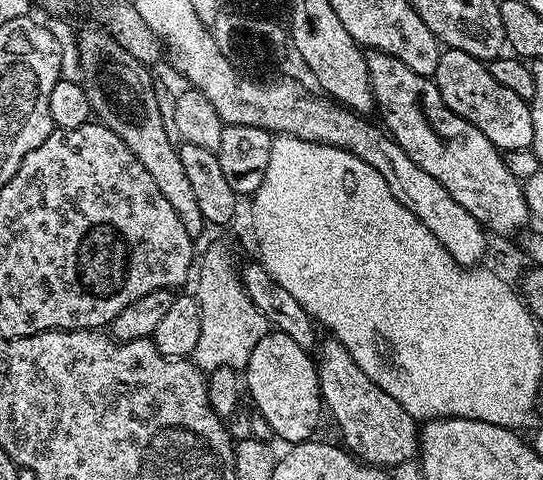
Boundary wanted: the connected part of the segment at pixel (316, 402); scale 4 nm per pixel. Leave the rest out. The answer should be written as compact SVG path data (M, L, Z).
M270 330L251 349L251 357L243 368L243 383L249 386L249 395L261 414L261 419L285 443L307 442L314 438L313 430L323 415L321 387L317 380L317 364L308 351L299 349L287 333Z

